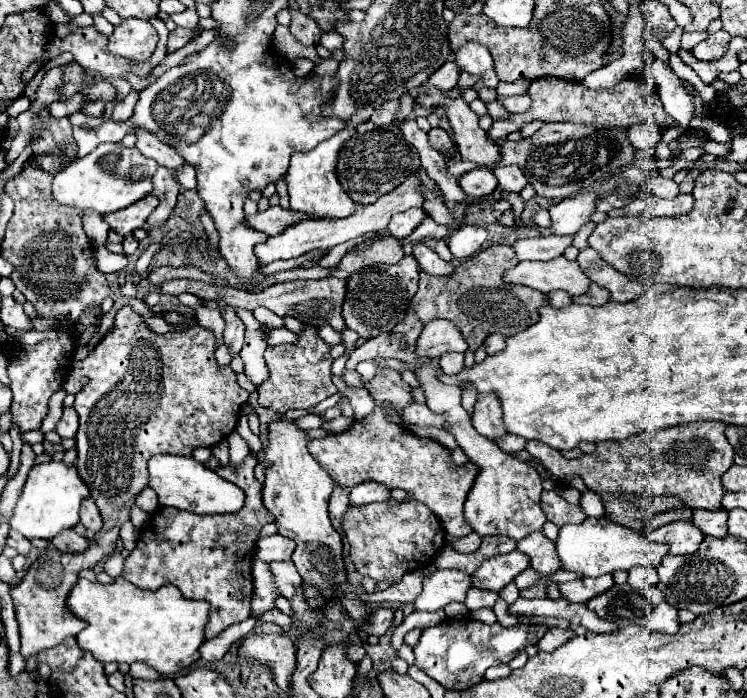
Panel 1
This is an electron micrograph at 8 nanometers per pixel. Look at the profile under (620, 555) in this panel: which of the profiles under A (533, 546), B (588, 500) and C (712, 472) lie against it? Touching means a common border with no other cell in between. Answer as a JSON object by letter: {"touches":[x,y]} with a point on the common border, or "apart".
{"A":{"touches":[556,554]},"B":{"touches":[596,517]},"C":{"touches":[623,525]}}

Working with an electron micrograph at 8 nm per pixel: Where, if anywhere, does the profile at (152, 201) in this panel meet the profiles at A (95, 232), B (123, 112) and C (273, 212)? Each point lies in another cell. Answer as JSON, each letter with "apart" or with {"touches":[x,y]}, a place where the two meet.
{"A":{"touches":[106,221]},"B":"apart","C":"apart"}

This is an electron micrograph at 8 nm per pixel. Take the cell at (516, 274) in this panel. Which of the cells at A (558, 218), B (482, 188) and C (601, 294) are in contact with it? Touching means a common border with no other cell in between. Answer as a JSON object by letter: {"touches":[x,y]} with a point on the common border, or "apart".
{"A":"apart","B":"apart","C":{"touches":[584,292]}}

